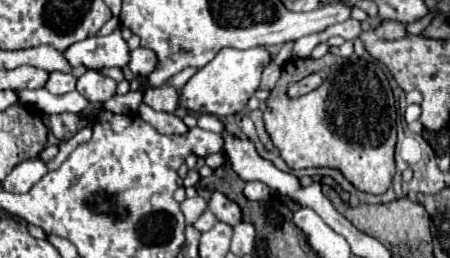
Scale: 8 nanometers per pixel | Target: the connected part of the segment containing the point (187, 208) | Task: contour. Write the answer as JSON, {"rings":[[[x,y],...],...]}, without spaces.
{"rings":[[[197,195],[195,199],[185,199],[185,201],[181,203],[181,211],[183,211],[183,215],[185,215],[185,219],[187,219],[189,225],[193,225],[193,223],[197,221],[197,217],[199,217],[205,209],[207,209],[207,201],[205,201],[201,195]]]}

